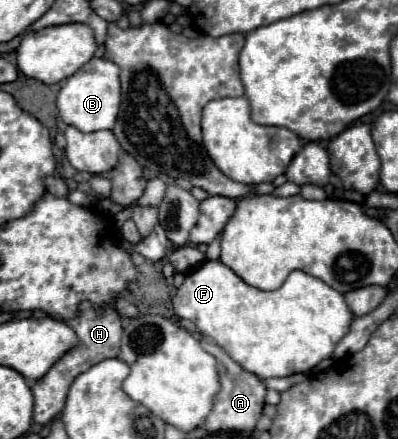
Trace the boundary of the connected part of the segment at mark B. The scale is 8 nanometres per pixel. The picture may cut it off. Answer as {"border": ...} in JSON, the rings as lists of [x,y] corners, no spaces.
{"border":[[[92,58],[74,76],[70,76],[58,92],[56,106],[64,124],[70,124],[82,132],[112,130],[120,110],[120,68],[106,58]]]}

